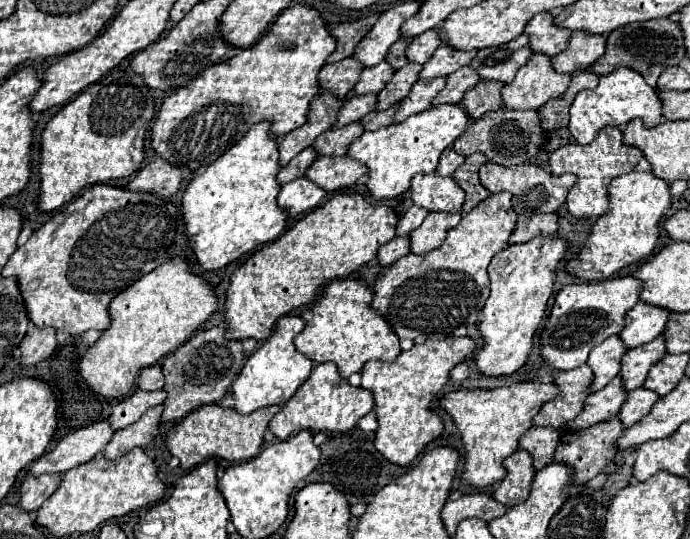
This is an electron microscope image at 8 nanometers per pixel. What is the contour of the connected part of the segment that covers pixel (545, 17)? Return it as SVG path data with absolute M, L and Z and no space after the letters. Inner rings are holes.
M539 13L525 25L525 35L529 37L529 47L535 53L543 53L547 57L555 57L563 47L567 47L569 31L559 31L559 27L551 27L551 13Z

